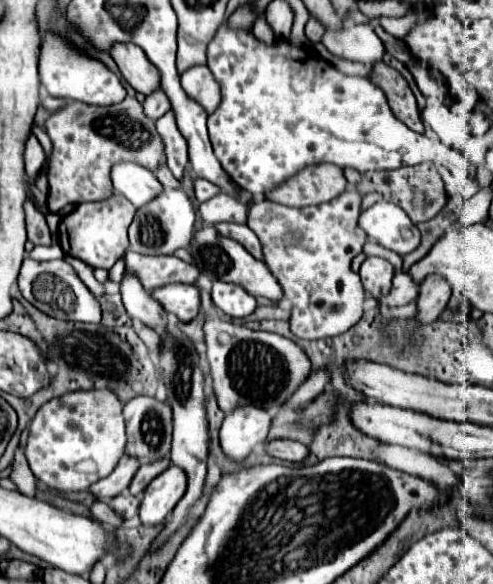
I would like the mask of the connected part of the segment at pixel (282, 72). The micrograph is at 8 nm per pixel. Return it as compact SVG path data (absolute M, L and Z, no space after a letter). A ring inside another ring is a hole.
M221 25L215 39L209 43L209 51L207 51L207 59L209 59L209 69L211 73L215 75L215 79L219 81L221 85L221 93L223 93L223 101L221 105L217 107L217 111L213 115L209 115L207 119L207 129L209 129L209 137L211 137L211 145L213 145L213 151L221 163L221 167L229 173L229 177L245 191L249 191L253 197L261 199L265 191L273 189L275 185L279 185L281 181L289 179L291 175L295 175L297 171L301 171L305 165L311 165L311 163L333 163L333 165L339 165L339 167L353 167L357 171L381 171L381 169L399 169L399 167L405 167L405 165L419 165L419 163L425 163L425 161L431 161L435 163L439 153L441 153L441 143L439 141L433 141L425 135L419 135L415 131L411 131L407 125L403 125L389 109L387 105L387 99L383 95L383 91L369 83L367 77L351 77L351 75L343 75L339 73L333 65L325 63L311 47L295 47L291 41L283 41L283 39L277 39L273 45L265 45L261 41L257 41L253 37L251 31L235 31L235 29L229 29L227 25Z

